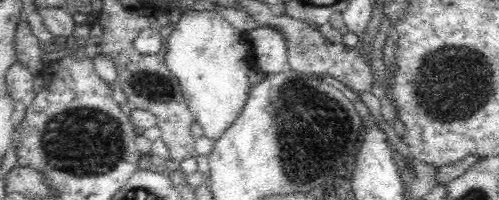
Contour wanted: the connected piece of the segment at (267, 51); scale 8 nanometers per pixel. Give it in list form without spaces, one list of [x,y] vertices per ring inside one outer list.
[[[261,26],[251,31],[249,36],[257,65],[264,74],[279,74],[288,68],[289,50],[280,30],[272,26]]]

